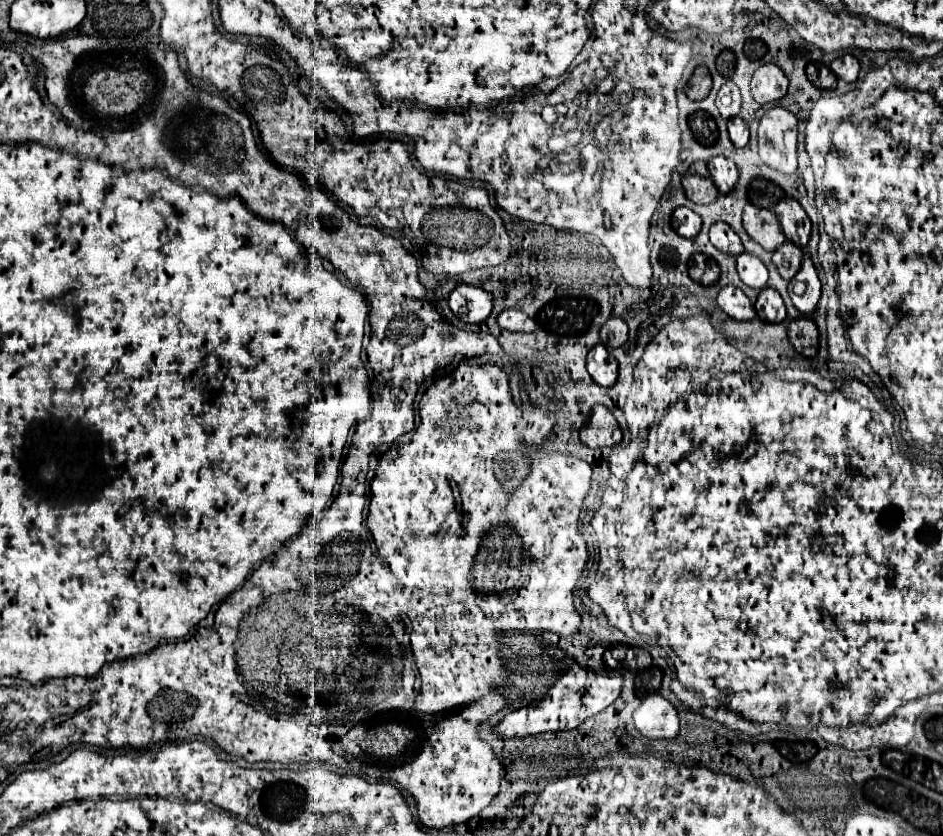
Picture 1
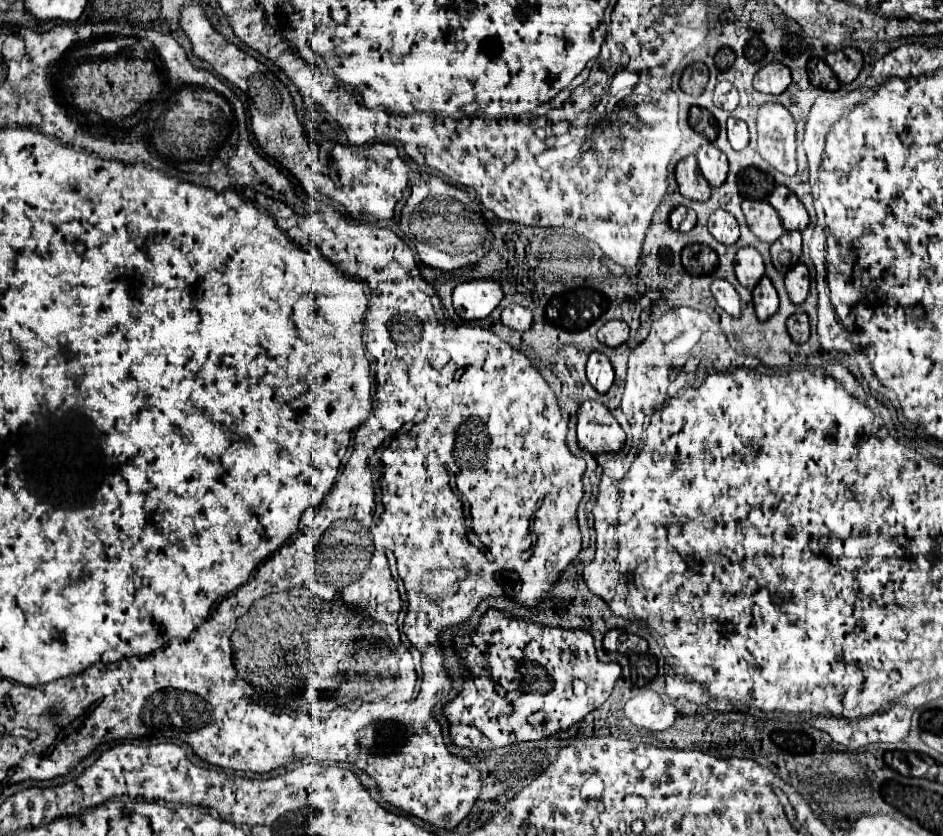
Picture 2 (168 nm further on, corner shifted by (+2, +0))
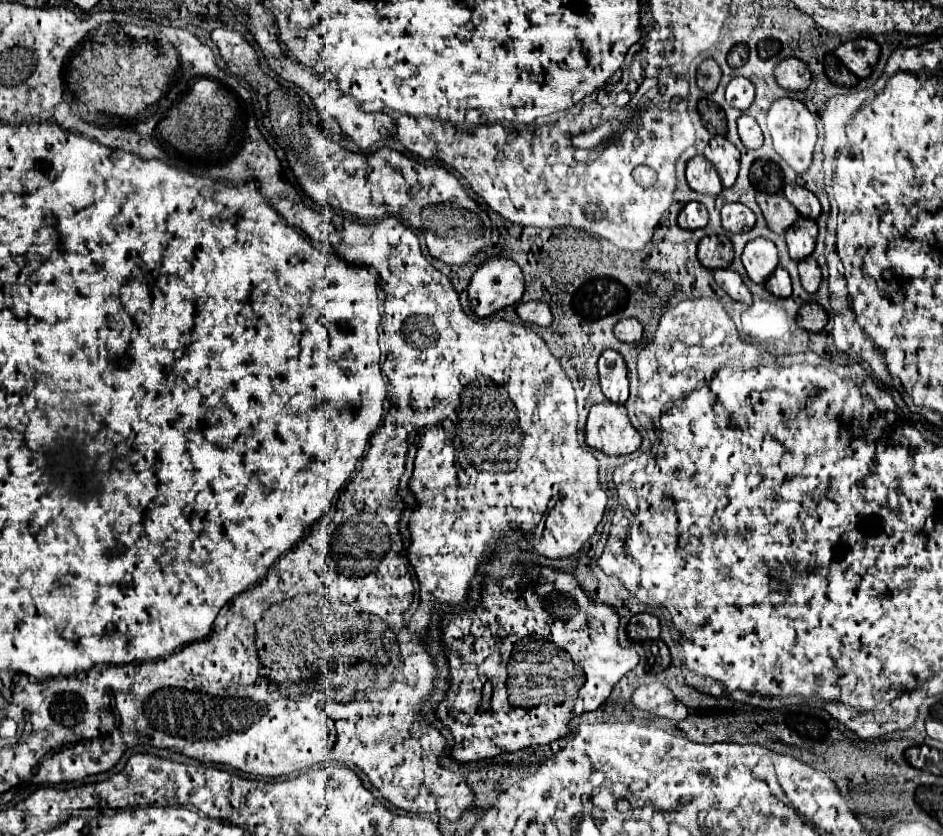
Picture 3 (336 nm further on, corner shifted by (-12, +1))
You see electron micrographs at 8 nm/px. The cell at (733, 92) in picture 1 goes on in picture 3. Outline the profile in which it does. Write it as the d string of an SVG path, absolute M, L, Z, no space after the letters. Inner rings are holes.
M733 78L727 86L727 102L737 110L747 110L753 102L755 88L747 78Z

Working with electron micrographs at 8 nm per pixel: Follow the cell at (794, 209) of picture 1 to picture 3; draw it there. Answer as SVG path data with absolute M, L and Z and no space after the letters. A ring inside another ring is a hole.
M787 184L783 188L783 194L787 196L787 200L797 208L797 212L803 216L803 218L819 218L821 214L821 204L817 200L817 196L813 192L809 192L807 188L799 186L799 184Z

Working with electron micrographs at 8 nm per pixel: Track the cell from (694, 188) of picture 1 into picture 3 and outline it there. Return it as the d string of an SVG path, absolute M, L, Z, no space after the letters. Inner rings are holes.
M695 156L687 162L687 182L695 192L717 196L723 190L717 170L705 156Z

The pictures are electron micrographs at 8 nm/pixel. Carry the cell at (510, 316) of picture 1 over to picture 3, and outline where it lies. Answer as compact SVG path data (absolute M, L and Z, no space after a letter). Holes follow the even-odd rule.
M521 302L517 304L517 314L523 322L527 324L535 324L535 326L551 326L553 322L553 314L551 308L547 306L547 302Z

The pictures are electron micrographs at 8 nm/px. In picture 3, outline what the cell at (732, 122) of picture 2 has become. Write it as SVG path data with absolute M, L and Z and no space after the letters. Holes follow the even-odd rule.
M751 116L737 118L737 128L739 128L739 138L745 148L759 148L763 144L763 134L755 118Z

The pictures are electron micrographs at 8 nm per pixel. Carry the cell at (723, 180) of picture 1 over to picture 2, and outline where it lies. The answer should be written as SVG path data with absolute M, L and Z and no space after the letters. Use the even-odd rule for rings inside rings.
M703 145L697 151L697 161L699 161L699 169L703 173L703 177L707 179L707 183L711 187L721 187L727 179L727 157L715 149L713 145Z

